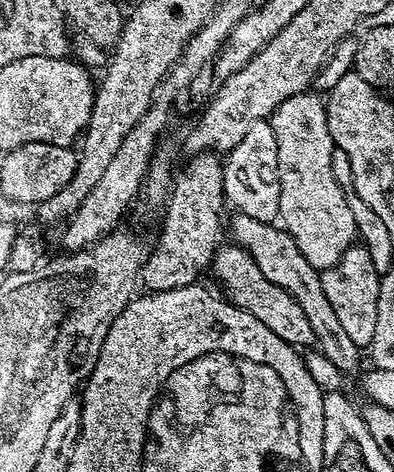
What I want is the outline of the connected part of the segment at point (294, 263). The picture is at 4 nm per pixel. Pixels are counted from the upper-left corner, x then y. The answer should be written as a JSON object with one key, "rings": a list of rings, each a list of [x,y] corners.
{"rings":[[[237,213],[234,218],[232,240],[251,254],[267,279],[286,289],[297,300],[299,307],[303,307],[311,322],[311,331],[319,352],[343,375],[355,372],[361,365],[361,357],[363,361],[362,346],[354,343],[351,335],[343,331],[343,326],[335,316],[335,307],[331,307],[327,295],[323,295],[320,272],[313,269],[307,259],[303,259],[303,251],[299,251],[295,239],[291,239],[291,235],[276,224],[251,219],[242,213]]]}

